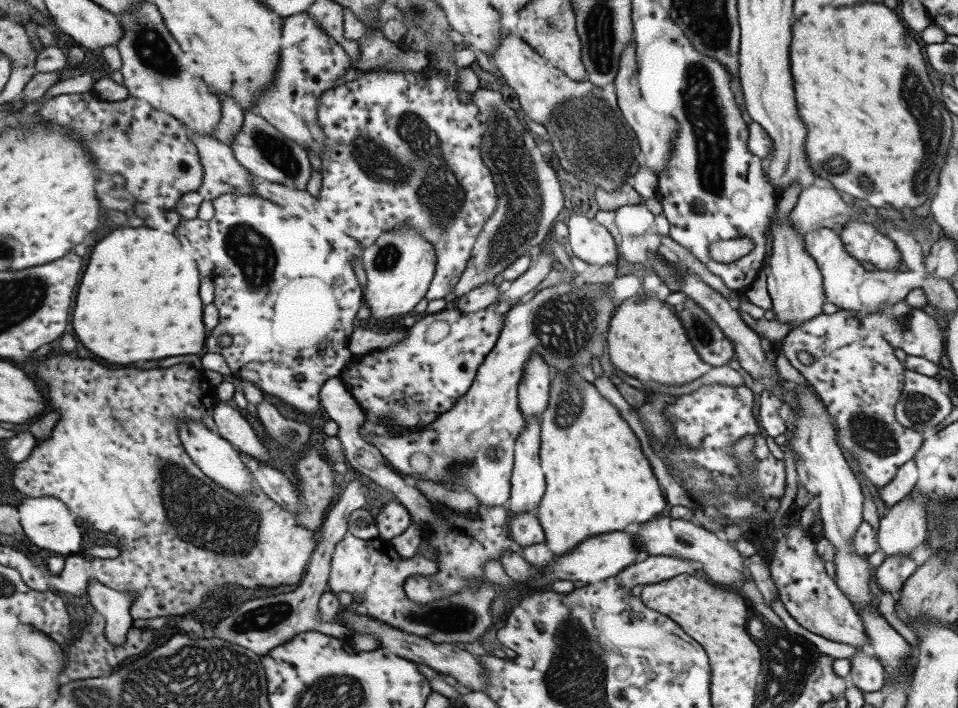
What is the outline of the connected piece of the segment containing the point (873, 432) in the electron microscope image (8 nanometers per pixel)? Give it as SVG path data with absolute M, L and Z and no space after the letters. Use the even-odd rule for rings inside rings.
M840 309L833 314L819 314L816 318L792 328L780 342L780 350L784 352L792 368L796 368L810 385L814 386L827 412L839 426L841 446L852 453L865 478L878 490L886 486L896 476L898 468L914 458L925 437L923 432L902 426L895 417L895 406L905 383L904 364L894 355L895 348L881 333L861 324L854 312ZM800 350L810 353L814 362L810 365L800 363L796 355Z

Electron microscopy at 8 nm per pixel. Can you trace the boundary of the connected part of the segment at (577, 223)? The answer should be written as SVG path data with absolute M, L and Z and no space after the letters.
M580 212L570 216L567 226L568 244L578 258L589 265L616 265L620 266L619 270L623 269L625 263L608 229Z

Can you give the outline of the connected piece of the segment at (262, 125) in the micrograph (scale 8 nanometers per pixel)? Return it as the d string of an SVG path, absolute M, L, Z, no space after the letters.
M246 109L243 113L242 128L229 144L234 159L254 177L274 182L274 184L292 186L298 190L307 190L308 181L314 171L309 162L308 153L298 143L285 137L256 111Z

